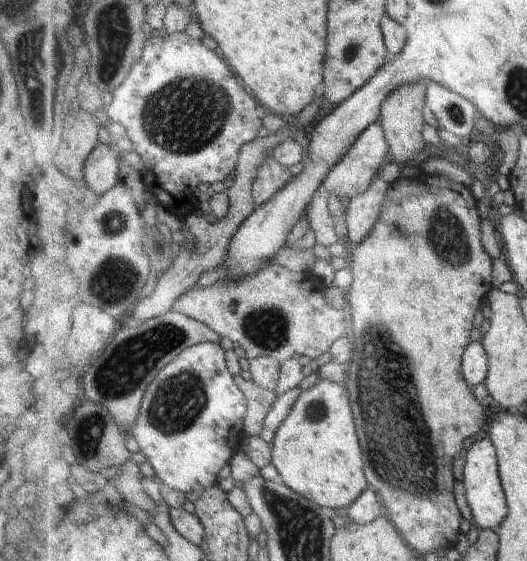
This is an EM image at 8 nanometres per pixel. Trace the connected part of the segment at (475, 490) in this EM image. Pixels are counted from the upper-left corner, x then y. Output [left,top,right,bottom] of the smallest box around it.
[463,436,510,529]

